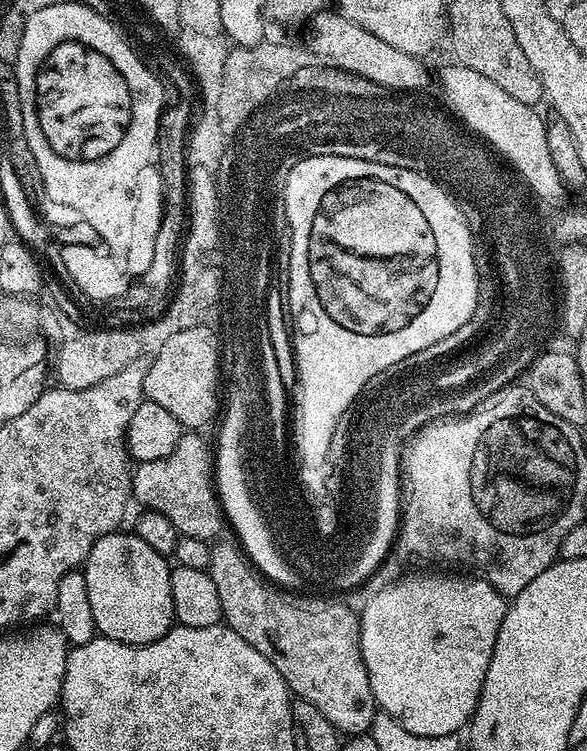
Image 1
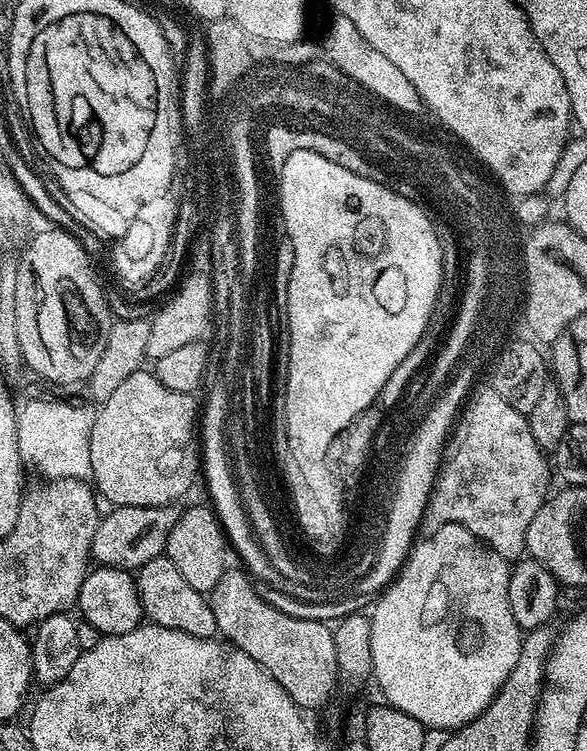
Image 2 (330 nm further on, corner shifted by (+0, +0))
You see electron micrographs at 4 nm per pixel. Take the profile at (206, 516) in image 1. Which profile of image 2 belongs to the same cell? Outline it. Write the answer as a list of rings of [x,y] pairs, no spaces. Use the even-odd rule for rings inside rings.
[[[170,504],[162,506],[126,506],[113,507],[112,513],[100,521],[98,530],[94,530],[92,560],[105,568],[141,568],[150,558],[165,555],[164,547],[170,538],[170,530],[176,525],[177,509]]]

